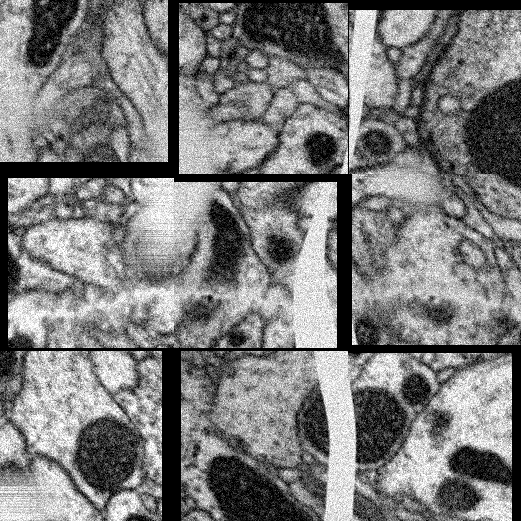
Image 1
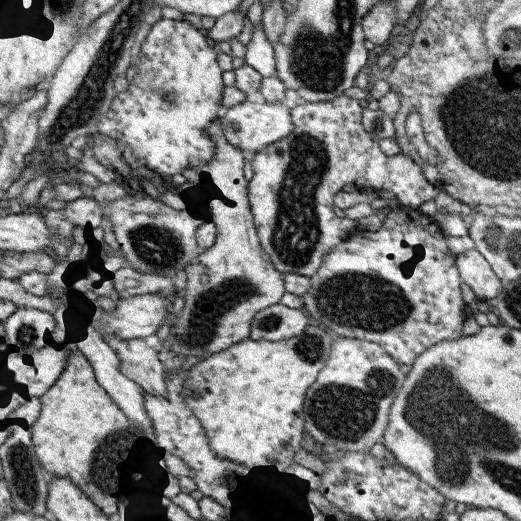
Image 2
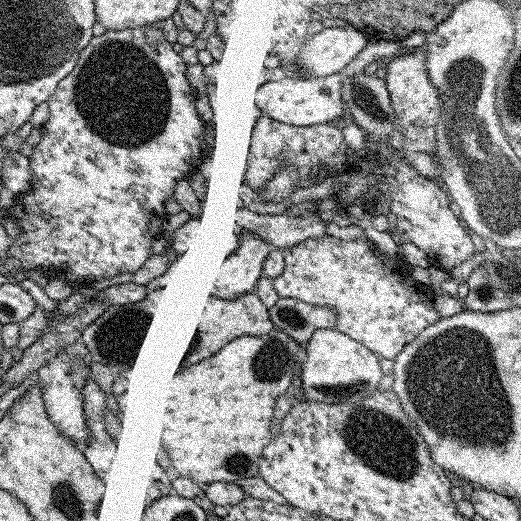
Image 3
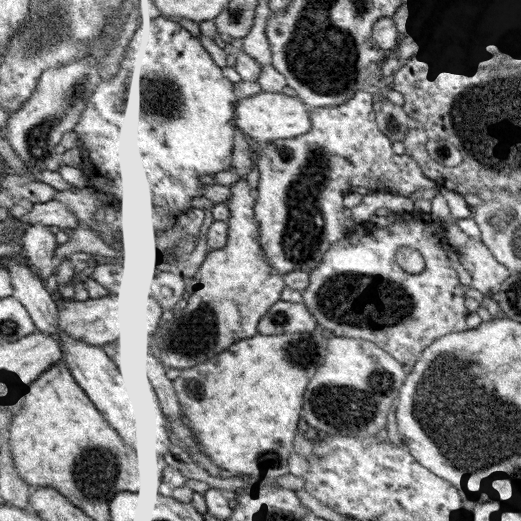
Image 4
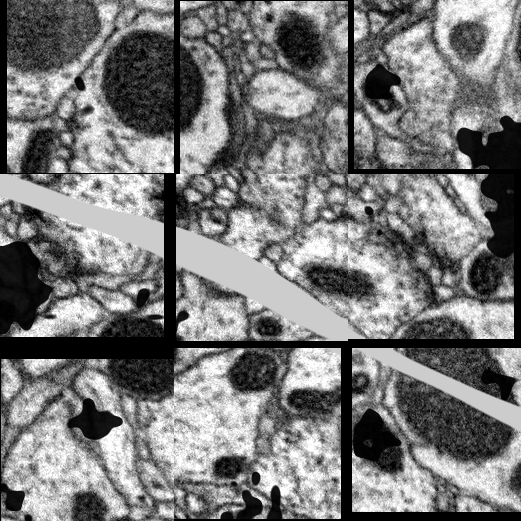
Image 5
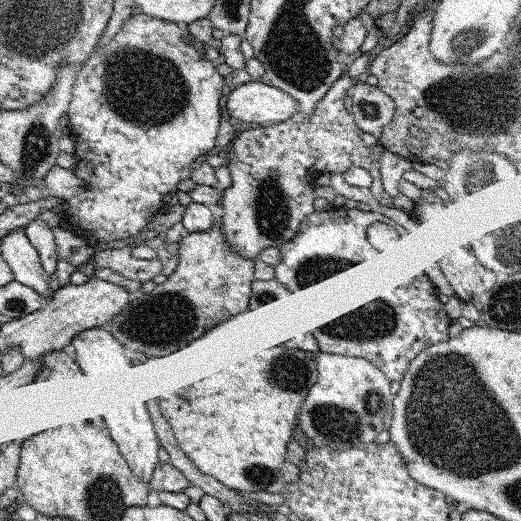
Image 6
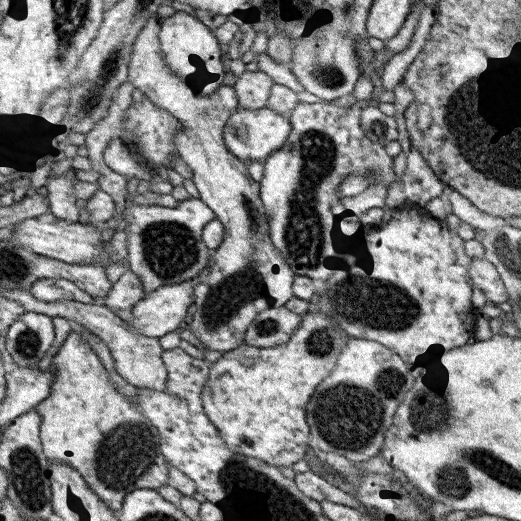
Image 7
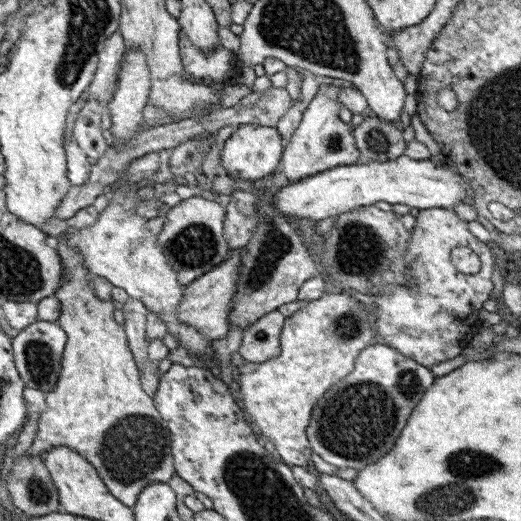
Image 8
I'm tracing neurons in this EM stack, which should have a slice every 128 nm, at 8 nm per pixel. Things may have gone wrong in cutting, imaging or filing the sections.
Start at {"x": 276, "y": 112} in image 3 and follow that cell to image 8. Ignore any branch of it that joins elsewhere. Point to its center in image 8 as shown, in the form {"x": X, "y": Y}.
{"x": 254, "y": 151}

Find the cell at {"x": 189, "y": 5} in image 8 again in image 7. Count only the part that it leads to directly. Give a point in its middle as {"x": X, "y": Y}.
{"x": 192, "y": 49}

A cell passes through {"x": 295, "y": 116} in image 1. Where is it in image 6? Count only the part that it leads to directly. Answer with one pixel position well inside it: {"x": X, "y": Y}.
{"x": 275, "y": 165}

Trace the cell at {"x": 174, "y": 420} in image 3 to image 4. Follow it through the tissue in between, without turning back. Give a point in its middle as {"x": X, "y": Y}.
{"x": 245, "y": 406}

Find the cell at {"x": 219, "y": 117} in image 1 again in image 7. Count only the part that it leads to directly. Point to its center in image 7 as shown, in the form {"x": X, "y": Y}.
{"x": 252, "y": 88}

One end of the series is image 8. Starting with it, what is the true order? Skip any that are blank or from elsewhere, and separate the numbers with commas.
8, 1, 7, 2, 4, 6, 5, 3

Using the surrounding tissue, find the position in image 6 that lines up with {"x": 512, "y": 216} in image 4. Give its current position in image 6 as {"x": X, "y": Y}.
{"x": 504, "y": 233}

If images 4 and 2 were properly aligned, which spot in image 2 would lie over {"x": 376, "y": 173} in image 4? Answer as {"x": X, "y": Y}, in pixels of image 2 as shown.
{"x": 359, "y": 173}

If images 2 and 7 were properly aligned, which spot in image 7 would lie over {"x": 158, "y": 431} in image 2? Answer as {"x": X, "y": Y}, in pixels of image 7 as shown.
{"x": 158, "y": 431}

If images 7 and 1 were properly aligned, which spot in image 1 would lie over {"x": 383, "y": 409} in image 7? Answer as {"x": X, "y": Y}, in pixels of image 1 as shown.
{"x": 397, "y": 415}

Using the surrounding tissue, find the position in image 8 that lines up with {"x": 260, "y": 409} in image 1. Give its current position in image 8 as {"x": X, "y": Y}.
{"x": 270, "y": 407}

